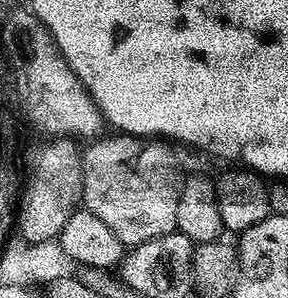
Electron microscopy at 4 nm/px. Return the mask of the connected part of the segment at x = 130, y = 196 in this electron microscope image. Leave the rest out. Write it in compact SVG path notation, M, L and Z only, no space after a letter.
M120 132L112 136L114 138L98 137L83 150L80 167L84 209L99 216L127 248L174 233L177 229L175 208L183 181L183 173L173 155L174 147L145 136Z

